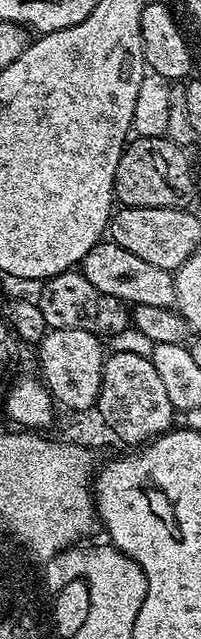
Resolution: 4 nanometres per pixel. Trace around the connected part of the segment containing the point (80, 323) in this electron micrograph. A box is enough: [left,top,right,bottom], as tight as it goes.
[38,270,130,338]

